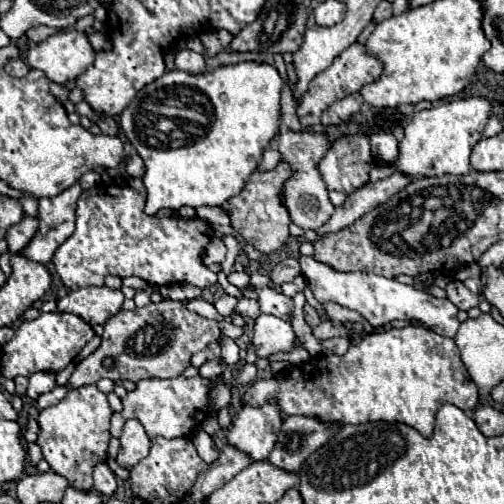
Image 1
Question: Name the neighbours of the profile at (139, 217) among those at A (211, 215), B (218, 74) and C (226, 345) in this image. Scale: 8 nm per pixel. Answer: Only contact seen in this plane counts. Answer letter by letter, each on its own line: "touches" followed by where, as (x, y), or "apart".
A: touches (205, 220)
B: touches (145, 211)
C: apart

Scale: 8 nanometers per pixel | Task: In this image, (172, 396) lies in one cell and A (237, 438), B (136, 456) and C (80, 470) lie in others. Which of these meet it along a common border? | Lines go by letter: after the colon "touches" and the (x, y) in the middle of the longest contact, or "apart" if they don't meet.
A: apart
B: touches (141, 426)
C: touches (110, 424)

